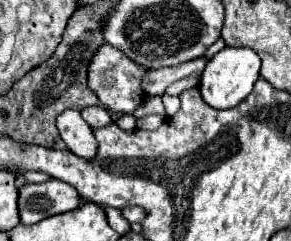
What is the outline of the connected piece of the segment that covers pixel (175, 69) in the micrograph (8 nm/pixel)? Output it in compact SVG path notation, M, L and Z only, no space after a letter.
M196 58L196 60L190 60L190 62L184 62L184 64L178 64L178 66L170 66L170 68L158 68L158 70L148 70L142 78L142 90L150 96L160 96L172 82L180 80L180 78L186 78L190 74L200 74L206 66L206 58Z

